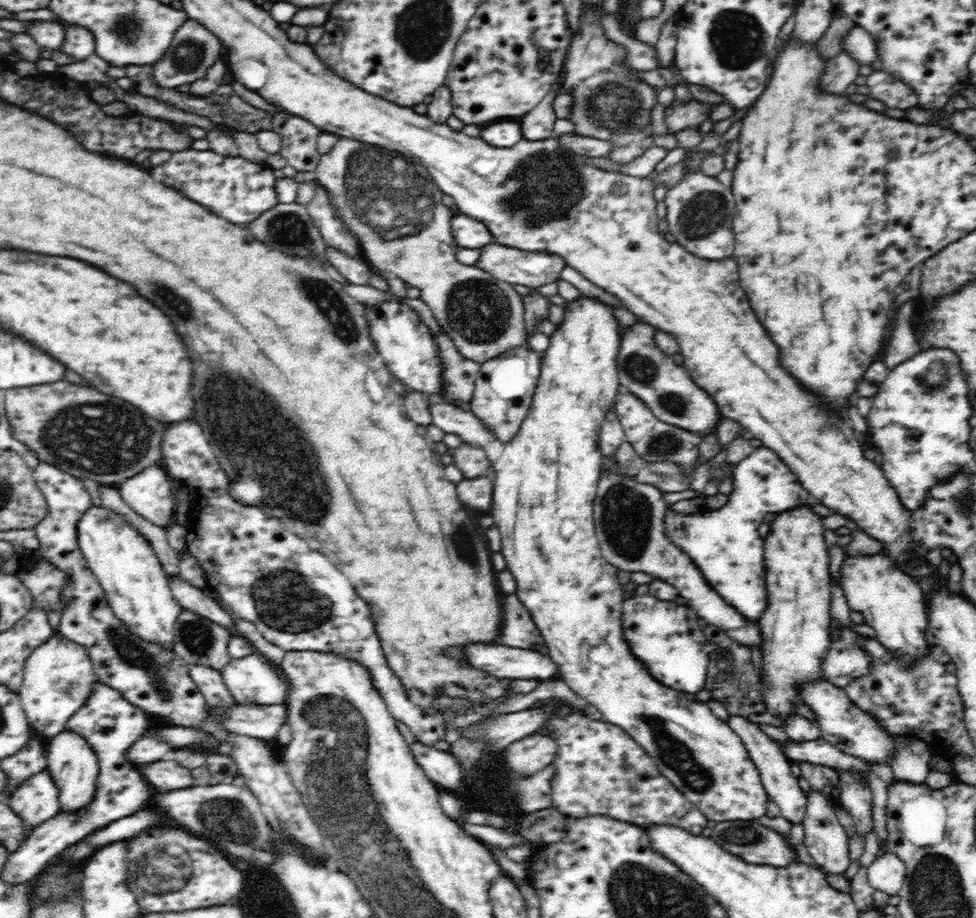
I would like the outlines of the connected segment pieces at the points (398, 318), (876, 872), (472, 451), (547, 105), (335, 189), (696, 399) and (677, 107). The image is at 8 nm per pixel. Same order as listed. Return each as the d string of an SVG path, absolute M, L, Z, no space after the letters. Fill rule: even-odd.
M396 299L366 307L366 319L370 336L391 374L402 380L408 390L424 392L437 399L442 388L442 363L436 354L436 341L424 321L409 305Z
M886 852L867 867L867 878L874 890L896 896L904 884L906 867L895 853Z
M462 442L454 450L454 465L464 474L463 478L476 478L480 476L491 476L492 462L488 460L484 450L468 443Z
M562 82L556 84L554 88L537 104L532 111L522 116L520 129L522 129L522 138L526 140L546 140L552 136L552 129L557 116L554 113L554 98L561 92Z
M339 137L329 153L320 157L316 170L313 170L314 183L327 190L337 216L359 241L363 258L382 276L394 276L402 279L407 286L418 288L422 302L429 306L442 331L454 341L464 358L482 364L508 350L524 346L528 340L528 331L524 327L522 295L511 284L494 278L475 265L462 264L456 258L459 246L455 244L451 233L456 210L442 203L443 192L427 168L418 159L411 159L401 152L386 148L376 148L376 152L370 152L368 146L357 140ZM422 196L430 198L430 202L426 202L424 208L416 208L414 202Z
M638 320L634 326L624 328L624 338L620 340L620 354L616 356L619 382L629 392L641 398L658 421L672 424L686 431L698 433L701 437L715 434L721 420L716 401L703 388L700 388L680 365L672 361L655 343L656 328Z
M675 100L665 108L665 123L673 135L690 126L706 129L711 123L708 116L710 116L710 107L696 100L683 103Z

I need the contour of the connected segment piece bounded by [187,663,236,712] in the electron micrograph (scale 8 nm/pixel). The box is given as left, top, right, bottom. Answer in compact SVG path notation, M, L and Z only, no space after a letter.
M187 663L190 678L196 683L199 691L204 695L208 708L228 710L236 706L233 695L224 684L221 672L214 667Z

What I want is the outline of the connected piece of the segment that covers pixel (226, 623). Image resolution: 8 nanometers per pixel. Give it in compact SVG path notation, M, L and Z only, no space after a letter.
M179 575L168 576L167 579L172 594L183 609L191 610L228 630L234 628L234 620L232 620L234 615L224 611L214 599L204 595L204 589L193 586Z

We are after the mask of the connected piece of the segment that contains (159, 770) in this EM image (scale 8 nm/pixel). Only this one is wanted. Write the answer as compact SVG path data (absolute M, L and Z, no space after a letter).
M152 762L152 764L139 765L144 778L162 790L180 790L194 786L192 772L178 766L176 762Z

